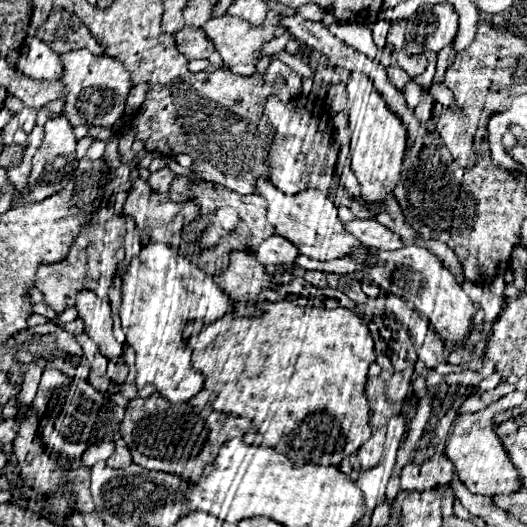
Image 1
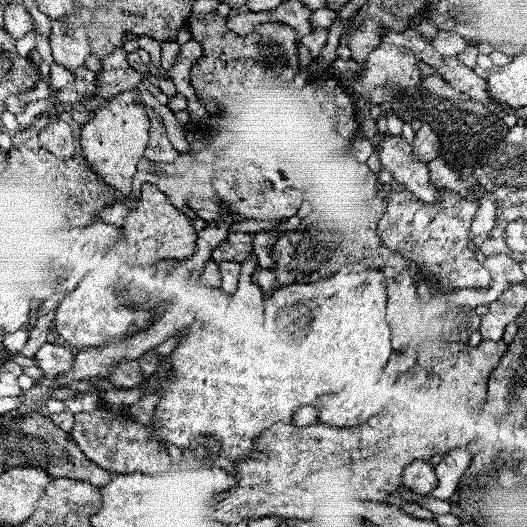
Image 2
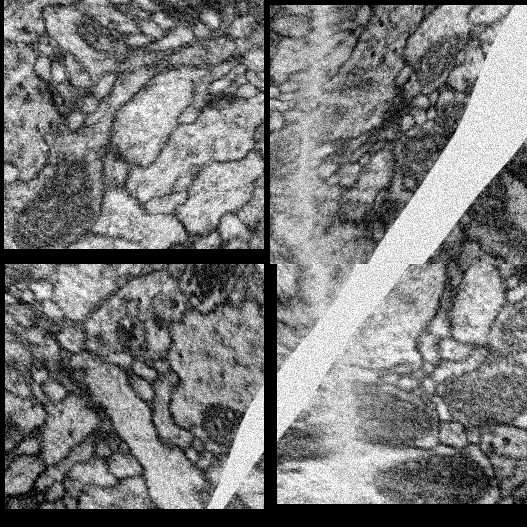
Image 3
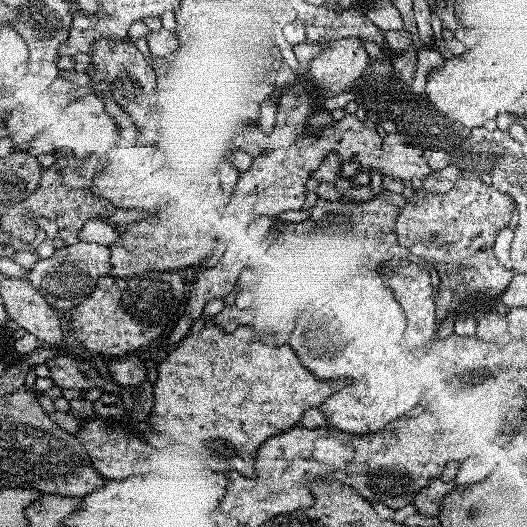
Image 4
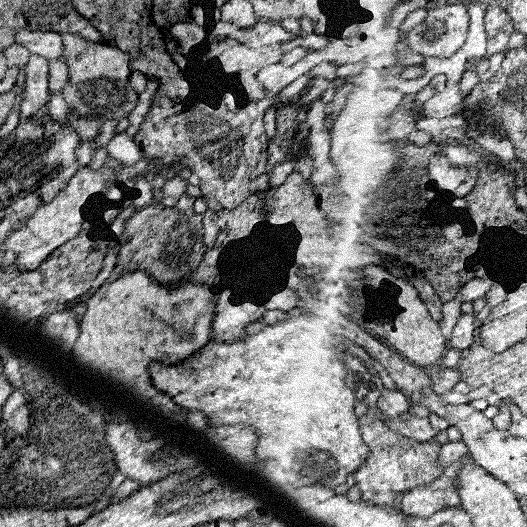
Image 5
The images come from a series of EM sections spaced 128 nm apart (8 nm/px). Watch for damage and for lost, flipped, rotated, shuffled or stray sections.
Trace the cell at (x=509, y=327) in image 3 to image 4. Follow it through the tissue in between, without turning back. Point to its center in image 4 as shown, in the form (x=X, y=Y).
(x=491, y=327)

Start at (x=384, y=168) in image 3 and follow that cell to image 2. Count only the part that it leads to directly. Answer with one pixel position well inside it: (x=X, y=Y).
(x=323, y=245)

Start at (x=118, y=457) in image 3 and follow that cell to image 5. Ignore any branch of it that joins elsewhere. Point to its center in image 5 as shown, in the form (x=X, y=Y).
(x=442, y=493)

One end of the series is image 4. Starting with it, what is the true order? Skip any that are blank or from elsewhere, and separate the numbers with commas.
4, 2, 5, 1, 3

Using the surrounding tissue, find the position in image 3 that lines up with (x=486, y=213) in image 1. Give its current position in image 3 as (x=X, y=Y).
(x=17, y=225)

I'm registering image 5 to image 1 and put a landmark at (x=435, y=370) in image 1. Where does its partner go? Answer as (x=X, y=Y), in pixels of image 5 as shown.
(x=411, y=395)

